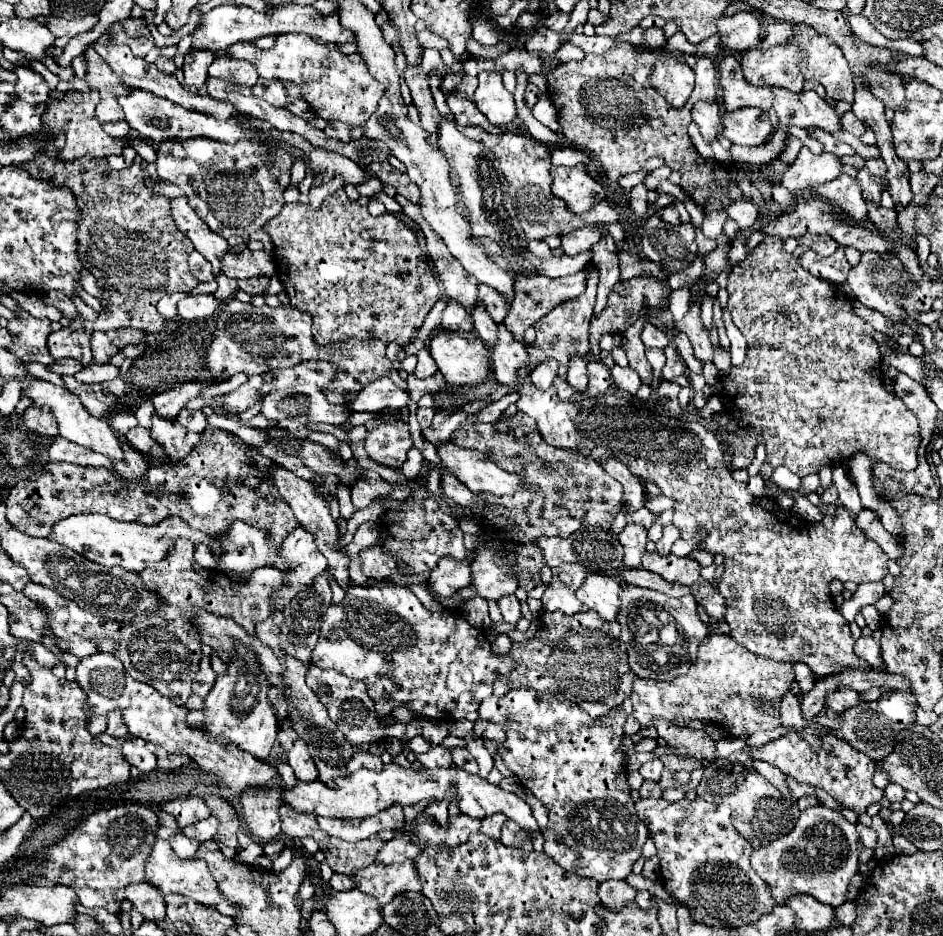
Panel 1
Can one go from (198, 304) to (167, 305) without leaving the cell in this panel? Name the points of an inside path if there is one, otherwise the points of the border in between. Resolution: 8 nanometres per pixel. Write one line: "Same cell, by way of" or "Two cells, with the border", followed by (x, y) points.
Two cells, with the border (180, 319), (177, 308), (178, 301), (181, 301), (182, 299), (184, 299), (184, 297), (187, 297), (189, 295)

